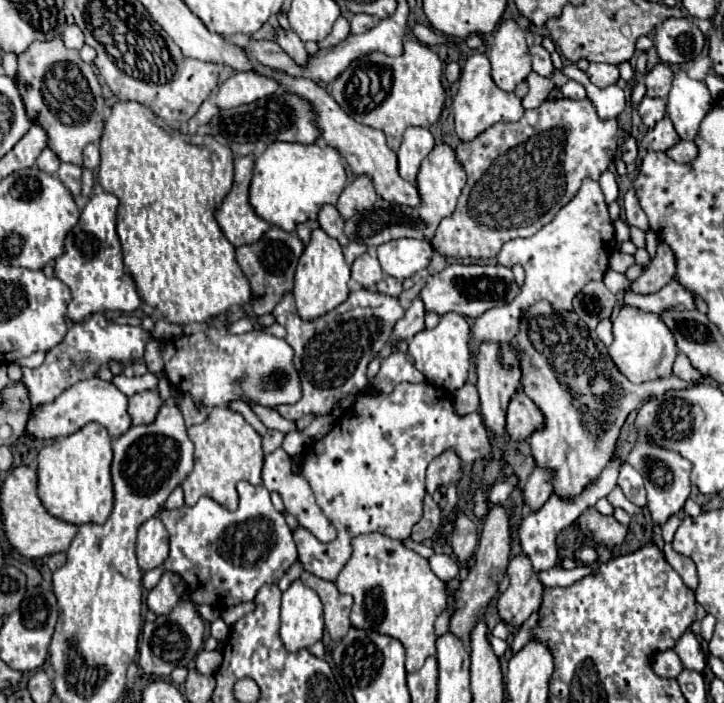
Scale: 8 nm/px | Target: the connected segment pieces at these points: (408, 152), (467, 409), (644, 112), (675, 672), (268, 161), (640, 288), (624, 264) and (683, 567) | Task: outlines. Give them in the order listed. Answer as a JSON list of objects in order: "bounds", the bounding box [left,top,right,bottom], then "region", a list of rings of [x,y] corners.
[{"bounds":[398,127,434,183],"region":[[[408,127],[404,131],[404,141],[398,151],[398,169],[400,177],[408,183],[416,183],[416,175],[422,159],[434,149],[434,137],[424,127]]]},{"bounds":[452,385,478,415],"region":[[[464,385],[464,387],[460,387],[460,389],[454,393],[452,403],[454,403],[458,415],[474,413],[474,411],[478,409],[478,391],[476,391],[476,387],[474,387],[474,385]]]},{"bounds":[638,97,666,129],"region":[[[644,97],[640,107],[638,107],[638,113],[642,117],[642,123],[652,129],[660,119],[666,117],[666,103],[662,99],[650,99],[650,97]]]},{"bounds":[654,651,684,679],"region":[[[674,651],[656,653],[656,663],[654,663],[656,675],[666,677],[666,679],[674,679],[680,675],[682,669],[684,669],[684,665],[680,663],[680,657]]]},{"bounds":[250,143,346,231],"region":[[[270,143],[254,163],[250,203],[264,221],[284,231],[296,231],[300,223],[316,219],[324,205],[336,205],[346,185],[342,155],[330,145]]]},{"bounds":[632,243,676,293],"region":[[[666,243],[658,245],[658,251],[646,271],[632,283],[632,291],[636,293],[656,293],[664,285],[668,285],[676,275],[676,259],[672,249]]]},{"bounds":[610,251,636,273],"region":[[[614,251],[614,253],[610,255],[610,267],[612,267],[614,271],[624,273],[630,265],[636,265],[634,255],[624,255],[624,253],[618,253],[618,251]]]},{"bounds":[664,543,698,591],"region":[[[668,543],[664,545],[664,555],[666,555],[668,563],[676,569],[676,573],[682,577],[682,581],[686,583],[686,587],[688,587],[690,591],[696,591],[696,587],[698,587],[696,563],[694,563],[690,557],[686,557],[686,555],[676,553]]]}]

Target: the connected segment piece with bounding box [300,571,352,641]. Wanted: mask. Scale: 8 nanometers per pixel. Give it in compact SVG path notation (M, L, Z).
M302 571L300 581L306 587L312 587L322 605L324 605L324 619L326 619L326 629L332 637L332 641L340 641L348 629L350 629L350 609L352 609L352 597L342 595L334 583L324 581L308 571Z

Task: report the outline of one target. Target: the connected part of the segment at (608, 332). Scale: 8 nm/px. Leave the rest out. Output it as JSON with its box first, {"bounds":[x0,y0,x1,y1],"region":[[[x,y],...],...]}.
{"bounds":[596,319,612,345],"region":[[[610,319],[600,321],[596,327],[596,335],[604,345],[610,345],[612,343],[612,321]]]}

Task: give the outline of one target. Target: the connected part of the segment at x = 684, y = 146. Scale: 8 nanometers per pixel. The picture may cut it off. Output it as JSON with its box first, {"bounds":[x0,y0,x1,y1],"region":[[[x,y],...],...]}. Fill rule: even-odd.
{"bounds":[666,139,698,163],"region":[[[682,139],[682,141],[676,143],[676,147],[670,147],[666,151],[666,155],[670,159],[674,159],[676,163],[690,163],[698,155],[698,149],[696,149],[696,145],[692,141],[684,141]]]}

